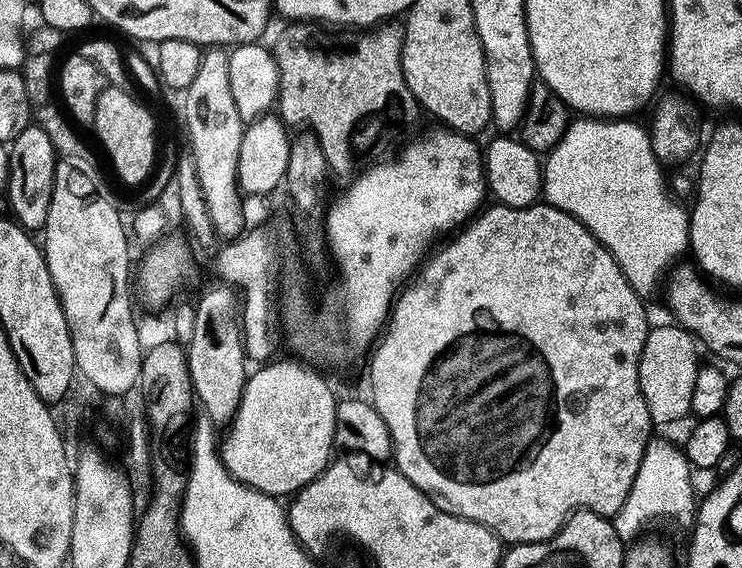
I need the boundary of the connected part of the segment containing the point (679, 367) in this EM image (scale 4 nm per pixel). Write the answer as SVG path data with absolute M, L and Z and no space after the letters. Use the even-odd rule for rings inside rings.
M669 322L665 328L653 327L649 331L646 350L642 350L640 385L646 398L646 406L650 406L653 425L681 421L692 415L694 386L698 383L698 374L702 367L699 351L701 349L695 335L675 323Z

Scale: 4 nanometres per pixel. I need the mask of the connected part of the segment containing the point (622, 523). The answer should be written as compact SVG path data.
M654 438L643 455L634 486L622 510L614 518L613 524L619 536L626 542L635 541L643 535L641 532L646 526L658 520L672 520L685 530L691 529L698 511L698 499L691 484L692 472L693 467L681 447L663 438Z

